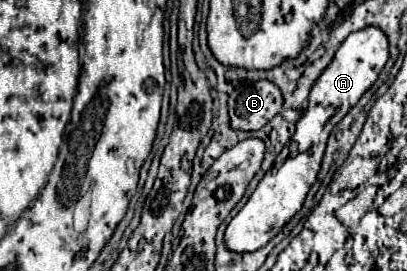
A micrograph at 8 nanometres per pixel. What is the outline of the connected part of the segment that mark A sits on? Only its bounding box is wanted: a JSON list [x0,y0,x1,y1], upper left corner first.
[225,26,387,254]

